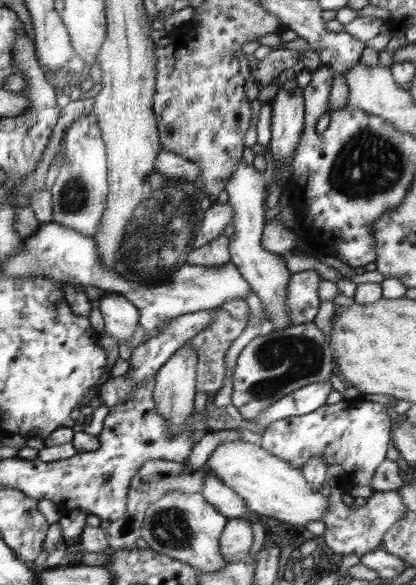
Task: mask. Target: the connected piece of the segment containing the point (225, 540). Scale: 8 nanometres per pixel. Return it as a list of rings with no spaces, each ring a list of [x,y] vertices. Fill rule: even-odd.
[[[230,518],[220,536],[220,553],[226,562],[243,561],[249,556],[254,535],[252,524],[246,518]]]

